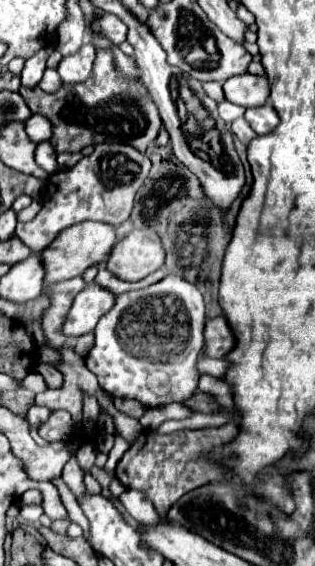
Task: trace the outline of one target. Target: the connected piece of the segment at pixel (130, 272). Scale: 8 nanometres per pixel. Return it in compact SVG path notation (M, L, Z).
M136 229L126 235L110 253L106 269L122 281L140 281L164 265L162 241L154 229Z

